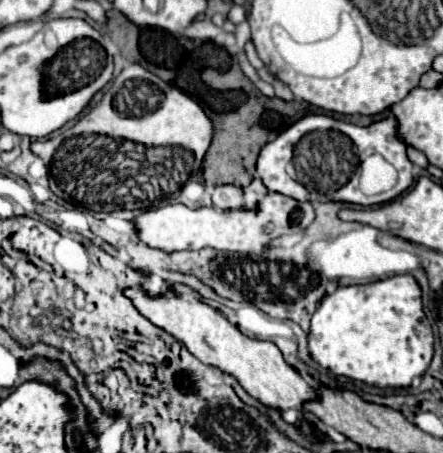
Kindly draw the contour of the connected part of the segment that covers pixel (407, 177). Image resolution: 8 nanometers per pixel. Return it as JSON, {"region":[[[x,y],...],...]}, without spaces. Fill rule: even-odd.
{"region":[[[309,114],[297,120],[285,132],[281,132],[275,140],[267,142],[261,148],[259,160],[257,160],[257,172],[263,184],[267,186],[267,190],[291,196],[299,202],[343,200],[343,202],[353,202],[361,206],[383,204],[397,198],[413,182],[413,164],[405,154],[407,146],[399,138],[397,128],[399,128],[397,118],[385,118],[363,128],[343,120],[335,120],[325,114]],[[369,154],[381,154],[387,162],[391,162],[399,170],[399,180],[389,192],[365,196],[359,190],[357,166]]]}

